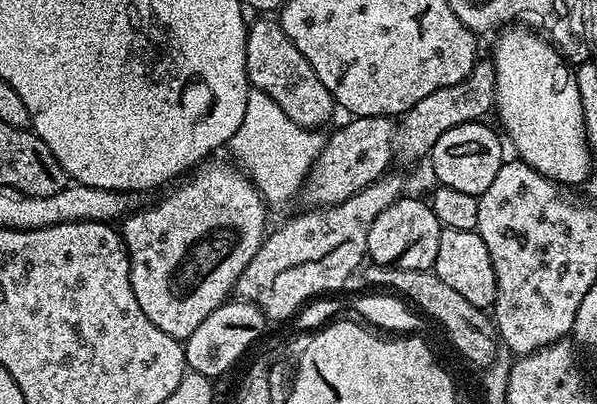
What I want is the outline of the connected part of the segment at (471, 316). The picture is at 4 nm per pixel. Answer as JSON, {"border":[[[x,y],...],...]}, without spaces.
{"border":[[[370,265],[365,268],[365,271],[368,282],[383,283],[381,285],[383,288],[393,289],[405,296],[423,316],[431,315],[446,330],[451,345],[464,358],[471,359],[474,363],[480,363],[479,365],[487,365],[498,353],[499,344],[495,339],[496,328],[493,318],[483,308],[464,301],[464,297],[460,297],[460,293],[456,293],[456,289],[444,285],[444,281],[440,281],[440,277],[433,269],[429,271],[400,271]]]}

